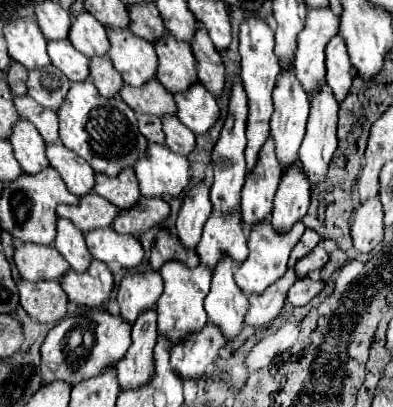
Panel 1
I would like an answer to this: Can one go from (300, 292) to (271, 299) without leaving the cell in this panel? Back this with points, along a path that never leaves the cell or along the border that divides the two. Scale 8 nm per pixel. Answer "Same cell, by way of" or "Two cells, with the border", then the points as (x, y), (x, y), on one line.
Two cells, with the border (287, 304), (286, 294), (288, 293), (288, 290), (292, 287), (292, 284), (295, 284), (296, 280), (299, 280), (299, 278)

